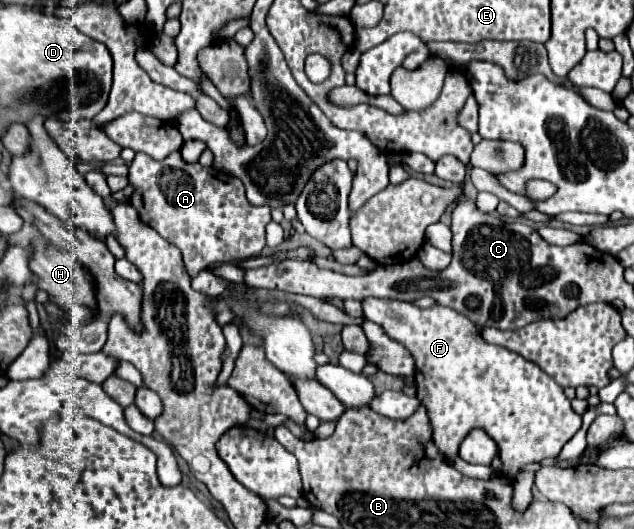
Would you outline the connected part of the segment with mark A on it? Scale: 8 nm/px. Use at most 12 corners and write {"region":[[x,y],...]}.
{"region":[[138,152],[128,202],[190,278],[256,258],[270,206],[230,174]]}

